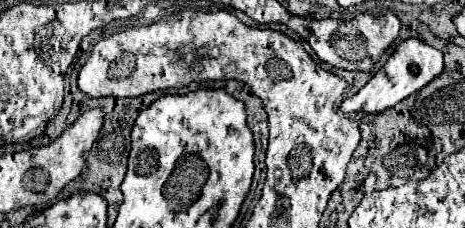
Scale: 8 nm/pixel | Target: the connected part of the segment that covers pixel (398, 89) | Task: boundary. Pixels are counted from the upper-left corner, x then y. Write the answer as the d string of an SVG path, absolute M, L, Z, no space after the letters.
M405 39L397 45L395 53L387 59L387 63L369 79L365 87L361 87L353 97L341 103L343 113L363 111L363 113L383 113L409 97L411 93L425 87L431 79L435 79L443 71L443 53L435 47L425 45L419 39Z

